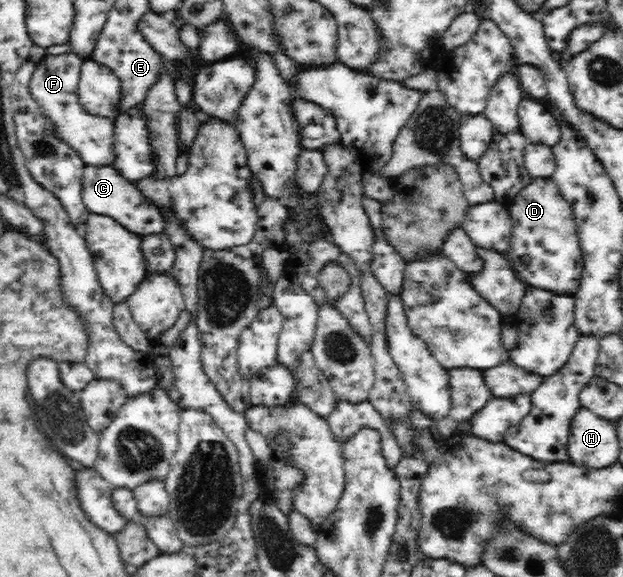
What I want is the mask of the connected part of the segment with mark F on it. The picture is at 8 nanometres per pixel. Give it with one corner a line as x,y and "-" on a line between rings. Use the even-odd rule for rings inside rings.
51,52
41,58
30,78
30,91
44,111
58,126
58,136
81,155
83,162
93,166
109,166
115,162
115,123
113,118
91,114
80,101
78,93
83,58
75,53
58,55

